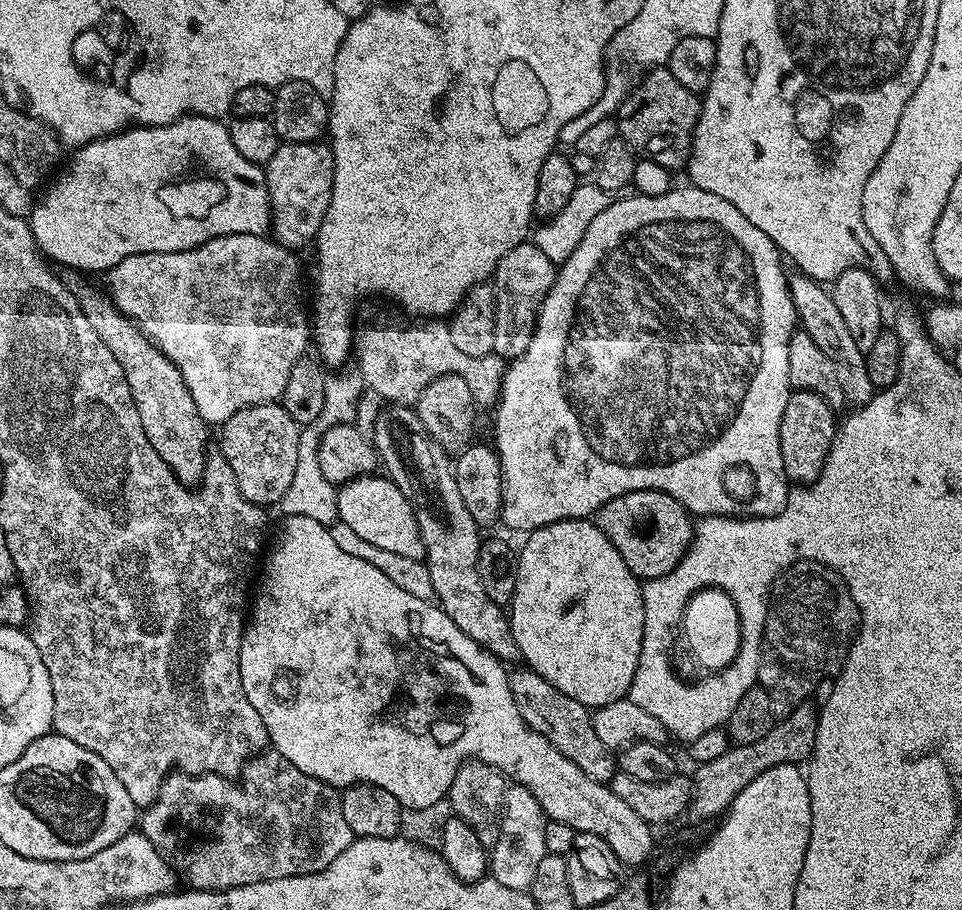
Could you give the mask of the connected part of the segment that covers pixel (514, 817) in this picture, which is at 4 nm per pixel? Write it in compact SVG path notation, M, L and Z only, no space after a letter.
M512 784L504 790L504 813L500 823L498 842L490 849L490 876L491 879L502 882L502 886L510 886L510 890L522 890L528 892L534 882L534 874L542 862L542 858L548 855L546 850L546 826L548 820L545 817L542 806L538 806L538 798L526 790L526 786Z

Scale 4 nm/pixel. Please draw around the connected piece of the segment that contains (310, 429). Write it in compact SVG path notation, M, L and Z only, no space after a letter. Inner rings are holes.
M346 368L327 373L325 381L325 405L322 413L314 422L305 425L301 431L298 442L298 463L294 470L293 481L289 489L280 500L278 508L284 516L306 517L316 522L322 522L324 527L334 524L339 516L337 514L337 489L322 474L318 463L318 446L321 444L322 434L334 425L351 424L357 421L357 414L366 387L363 376L356 368ZM351 369L351 370L350 370Z

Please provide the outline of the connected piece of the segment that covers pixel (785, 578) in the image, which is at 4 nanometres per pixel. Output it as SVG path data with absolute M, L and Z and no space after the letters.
M802 560L780 573L770 593L756 675L759 687L770 694L777 718L789 716L823 680L839 673L859 626L860 610L833 568Z

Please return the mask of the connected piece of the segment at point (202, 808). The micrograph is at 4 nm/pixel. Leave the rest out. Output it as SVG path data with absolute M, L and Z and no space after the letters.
M265 750L253 756L245 764L238 782L235 779L219 776L213 772L203 772L200 776L190 776L186 772L173 771L164 780L164 785L160 787L155 802L139 813L138 828L139 831L144 833L144 837L163 854L169 865L183 879L184 876L188 879L187 887L189 889L201 892L221 892L227 888L250 886L254 882L262 882L263 880L286 878L287 876L305 876L306 874L326 870L326 866L330 866L330 862L334 862L334 858L338 858L338 854L342 854L342 850L350 847L354 839L350 825L346 823L346 818L342 815L340 798L341 793L337 789L331 788L329 784L318 778L310 778L310 774L302 774L302 770L298 770L298 766L294 766L294 762L286 762L286 758L282 758L282 754L278 754L275 750Z

